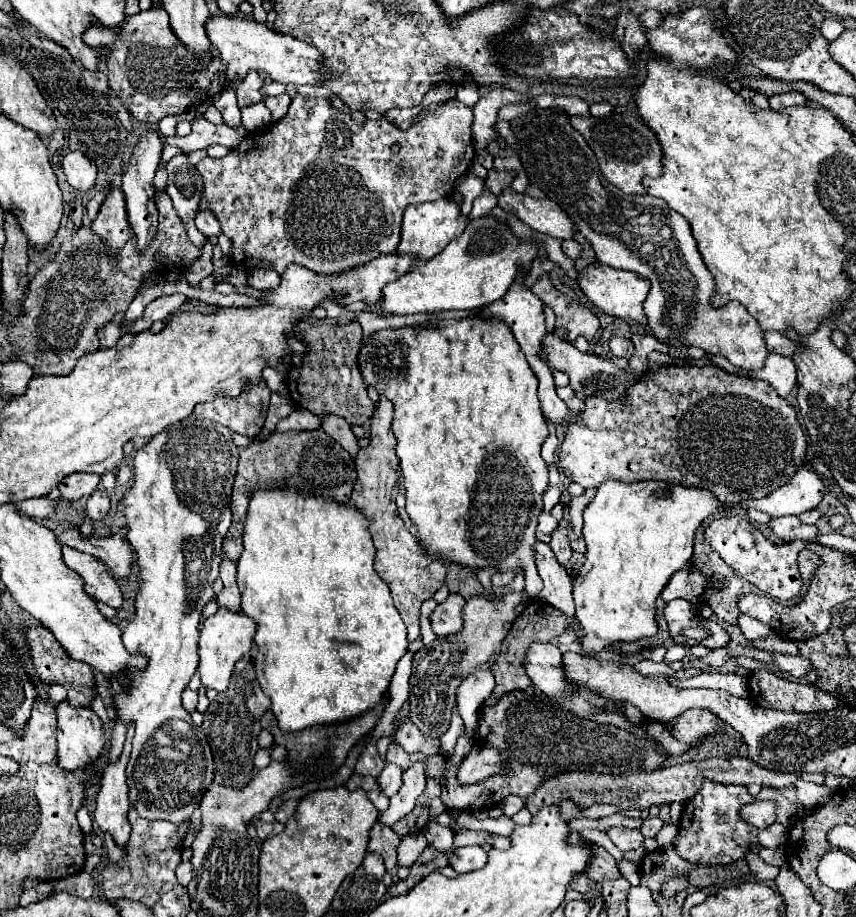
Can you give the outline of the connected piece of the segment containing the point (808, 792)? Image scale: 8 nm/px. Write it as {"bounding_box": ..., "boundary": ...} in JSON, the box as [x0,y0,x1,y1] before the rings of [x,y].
{"bounding_box":[796,781,832,807],"boundary":[[[798,781],[798,783],[796,783],[796,789],[798,789],[798,799],[800,799],[800,803],[810,805],[810,807],[824,805],[824,803],[828,803],[828,801],[832,799],[832,791],[830,791],[826,785],[816,785],[816,783]]]}

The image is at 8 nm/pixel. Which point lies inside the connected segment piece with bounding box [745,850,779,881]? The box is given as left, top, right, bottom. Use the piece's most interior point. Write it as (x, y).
(761, 871)

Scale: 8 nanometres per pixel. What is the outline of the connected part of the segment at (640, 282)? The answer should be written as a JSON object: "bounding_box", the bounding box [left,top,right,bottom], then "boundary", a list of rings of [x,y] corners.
{"bounding_box":[578,265,650,325],"boundary":[[[590,265],[588,269],[584,269],[580,273],[578,281],[580,281],[580,287],[586,293],[588,301],[592,301],[606,315],[620,317],[620,319],[630,319],[630,321],[636,321],[640,325],[646,325],[646,315],[644,315],[642,303],[644,303],[648,291],[650,291],[650,281],[648,279],[642,279],[640,275],[636,275],[632,271],[612,269],[608,265]]]}

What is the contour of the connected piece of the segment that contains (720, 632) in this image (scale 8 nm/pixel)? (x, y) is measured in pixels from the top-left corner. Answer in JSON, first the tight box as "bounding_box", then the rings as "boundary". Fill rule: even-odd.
{"bounding_box":[700,621,730,649],"boundary":[[[708,621],[708,623],[705,623],[704,628],[710,632],[710,635],[703,639],[700,644],[711,649],[726,646],[730,641],[728,632],[714,621]],[[708,623],[710,623],[710,625],[708,625]]]}

